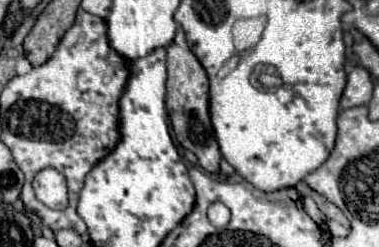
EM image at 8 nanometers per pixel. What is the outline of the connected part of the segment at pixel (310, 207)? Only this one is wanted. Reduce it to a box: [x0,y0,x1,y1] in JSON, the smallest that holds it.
[303,198,327,228]

